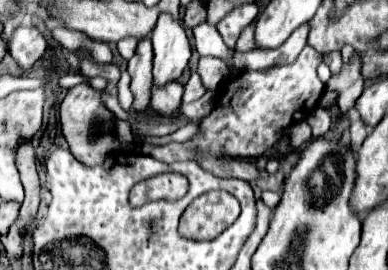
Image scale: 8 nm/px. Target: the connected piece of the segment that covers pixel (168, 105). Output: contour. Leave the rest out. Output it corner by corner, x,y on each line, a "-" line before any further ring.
169,82
167,86
153,86
151,108
163,118
177,118
181,116
181,98
183,86
179,82

